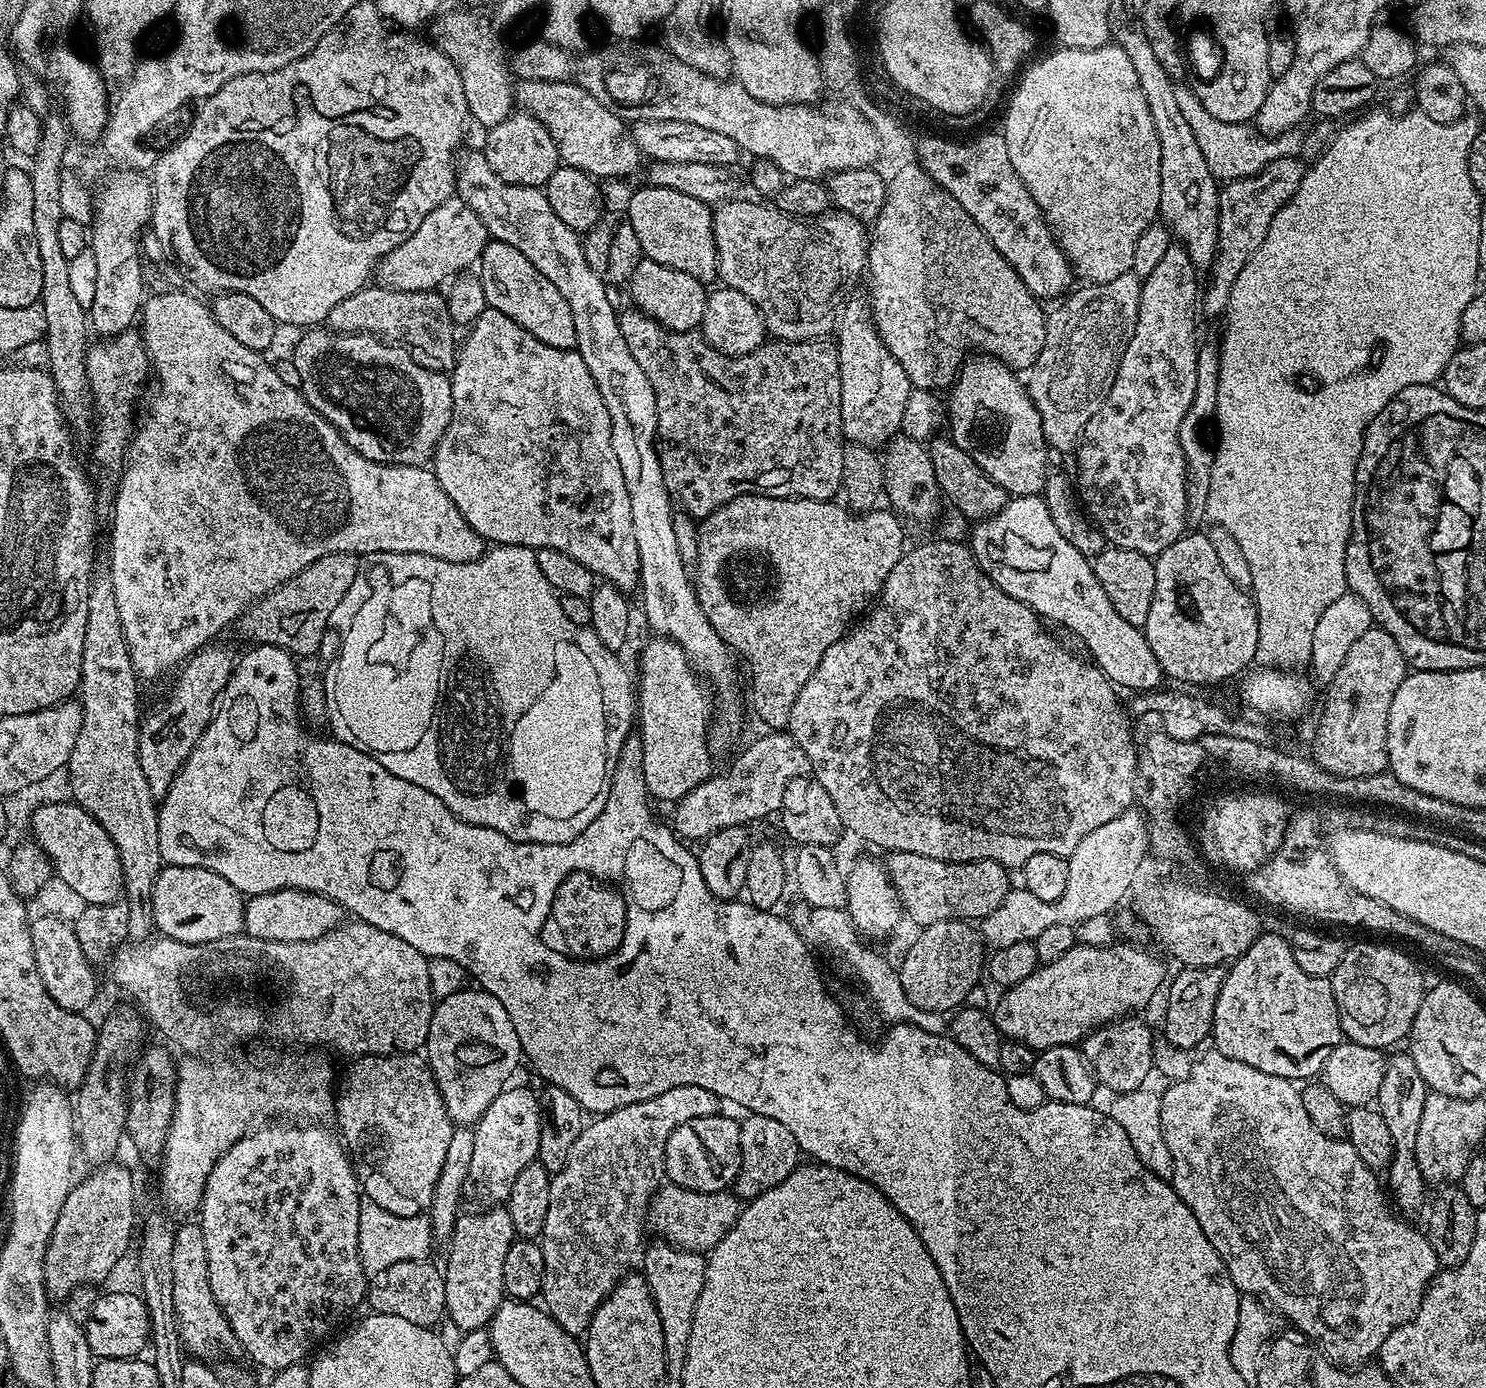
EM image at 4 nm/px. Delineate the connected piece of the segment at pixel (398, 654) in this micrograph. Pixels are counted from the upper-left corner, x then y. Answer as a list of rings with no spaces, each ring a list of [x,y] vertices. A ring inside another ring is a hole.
[[[502,544],[485,551],[483,556],[470,562],[446,562],[442,558],[413,552],[374,552],[371,553],[370,560],[377,564],[376,577],[372,580],[372,593],[361,602],[360,609],[353,614],[352,621],[349,622],[348,629],[344,632],[344,641],[341,642],[340,653],[336,656],[336,669],[332,672],[332,685],[327,685],[326,688],[327,707],[336,708],[336,716],[340,719],[341,726],[344,727],[345,734],[343,735],[351,743],[375,756],[378,762],[382,762],[382,766],[386,766],[386,770],[390,770],[390,774],[398,774],[398,778],[406,778],[406,782],[414,782],[414,786],[422,786],[422,790],[430,790],[434,798],[442,798],[444,805],[462,822],[470,822],[474,826],[486,826],[490,830],[498,830],[498,834],[506,834],[506,838],[531,844],[568,844],[574,838],[578,838],[578,834],[582,834],[582,830],[586,830],[586,826],[590,826],[594,818],[592,816],[572,816],[572,812],[576,812],[576,808],[584,808],[584,804],[588,804],[588,800],[592,800],[592,796],[600,792],[600,784],[610,783],[604,779],[604,772],[614,770],[616,764],[608,764],[608,760],[616,760],[616,746],[618,746],[618,736],[612,736],[612,732],[614,728],[620,728],[620,734],[627,732],[624,729],[626,720],[634,720],[637,715],[638,696],[634,691],[633,673],[632,676],[628,673],[627,666],[620,661],[621,657],[617,653],[606,650],[606,646],[602,646],[598,634],[594,634],[591,626],[574,626],[574,622],[570,622],[570,618],[562,614],[560,596],[556,589],[550,586],[550,582],[546,582],[542,569],[538,567],[538,558],[534,548]]]

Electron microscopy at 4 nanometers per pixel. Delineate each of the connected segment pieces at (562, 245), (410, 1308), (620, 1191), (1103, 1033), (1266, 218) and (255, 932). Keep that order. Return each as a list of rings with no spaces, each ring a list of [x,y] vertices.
[[[476,150],[463,156],[464,153],[456,160],[455,195],[462,202],[466,202],[466,206],[470,206],[470,210],[474,210],[478,218],[482,218],[491,239],[506,242],[506,246],[514,246],[514,250],[530,258],[530,262],[534,262],[534,266],[538,266],[538,270],[542,270],[542,274],[546,274],[546,278],[550,278],[550,282],[558,286],[558,294],[562,294],[562,298],[566,298],[566,306],[570,306],[570,314],[574,317],[575,351],[580,353],[582,362],[586,362],[586,370],[590,370],[590,378],[594,378],[594,386],[598,386],[598,394],[602,394],[602,402],[606,402],[606,414],[610,414],[612,427],[610,442],[614,446],[618,466],[622,466],[622,478],[626,478],[626,494],[630,494],[630,522],[634,525],[634,542],[638,542],[640,559],[638,593],[640,592],[640,600],[644,603],[644,616],[648,619],[649,626],[656,631],[653,633],[657,637],[672,640],[678,646],[682,646],[696,675],[710,685],[718,701],[714,708],[714,727],[710,736],[713,741],[728,740],[732,731],[740,724],[740,692],[736,689],[737,661],[732,649],[714,630],[714,626],[710,626],[710,618],[706,618],[696,597],[696,585],[690,582],[690,569],[682,562],[682,554],[678,554],[678,541],[672,525],[674,501],[664,481],[660,455],[656,452],[658,414],[654,386],[650,386],[642,366],[634,362],[634,354],[630,354],[626,338],[622,338],[618,308],[612,305],[612,300],[608,297],[609,285],[604,284],[602,278],[594,274],[594,270],[590,270],[590,262],[586,262],[581,237],[570,226],[566,226],[566,222],[562,222],[558,214],[554,214],[554,209],[550,207],[550,202],[540,188],[502,182],[502,178],[498,178],[498,174],[490,170],[490,162],[486,162],[483,151]]]
[[[431,1259],[407,1260],[394,1262],[385,1272],[371,1277],[366,1288],[366,1304],[373,1313],[390,1314],[394,1318],[406,1318],[406,1322],[414,1322],[414,1326],[432,1328],[446,1313],[446,1286],[444,1274],[439,1267],[432,1265]]]
[[[691,1084],[674,1086],[674,1090],[666,1090],[666,1094],[605,1112],[593,1119],[596,1120],[593,1124],[592,1121],[585,1123],[582,1134],[578,1134],[578,1142],[574,1142],[574,1146],[570,1146],[570,1154],[566,1154],[566,1166],[551,1177],[550,1204],[544,1231],[538,1240],[544,1255],[543,1307],[571,1336],[580,1338],[587,1333],[598,1306],[629,1271],[632,1255],[641,1251],[640,1235],[646,1232],[648,1205],[665,1179],[664,1155],[670,1134],[683,1123],[714,1115],[721,1108],[719,1096],[710,1094],[710,1090],[702,1090],[702,1086]]]
[[[1136,1014],[1126,1015],[1093,1029],[1082,1041],[1086,1062],[1096,1075],[1097,1085],[1109,1088],[1109,1093],[1129,1092],[1145,1087],[1148,1075],[1153,1075],[1154,1046],[1152,1028]]]
[[[1281,154],[1261,172],[1252,176],[1238,176],[1221,187],[1218,202],[1218,246],[1210,265],[1212,281],[1206,284],[1202,292],[1203,315],[1205,312],[1208,316],[1220,318],[1228,311],[1230,290],[1234,290],[1234,282],[1238,279],[1238,274],[1242,274],[1242,266],[1246,266],[1254,250],[1262,246],[1274,214],[1278,214],[1282,205],[1298,190],[1306,164],[1294,157],[1292,154]]]
[[[283,888],[245,899],[244,932],[270,942],[310,942],[314,938],[322,938],[322,934],[335,928],[345,916],[345,909],[322,894]]]

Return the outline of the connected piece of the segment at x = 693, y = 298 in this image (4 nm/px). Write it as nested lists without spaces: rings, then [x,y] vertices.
[[[642,258],[634,270],[626,288],[632,291],[631,303],[652,320],[657,320],[663,328],[675,332],[694,332],[699,329],[702,314],[706,314],[709,289],[698,278],[682,274],[682,270],[670,270],[658,262]]]

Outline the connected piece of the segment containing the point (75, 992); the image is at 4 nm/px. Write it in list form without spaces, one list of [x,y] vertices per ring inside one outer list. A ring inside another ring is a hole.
[[[37,915],[31,921],[32,945],[36,951],[38,974],[42,974],[42,982],[62,1006],[62,1010],[70,1010],[81,1014],[87,1013],[88,1007],[96,1000],[96,976],[93,965],[88,963],[86,954],[82,954],[82,946],[78,946],[76,929],[67,919],[58,916]]]

